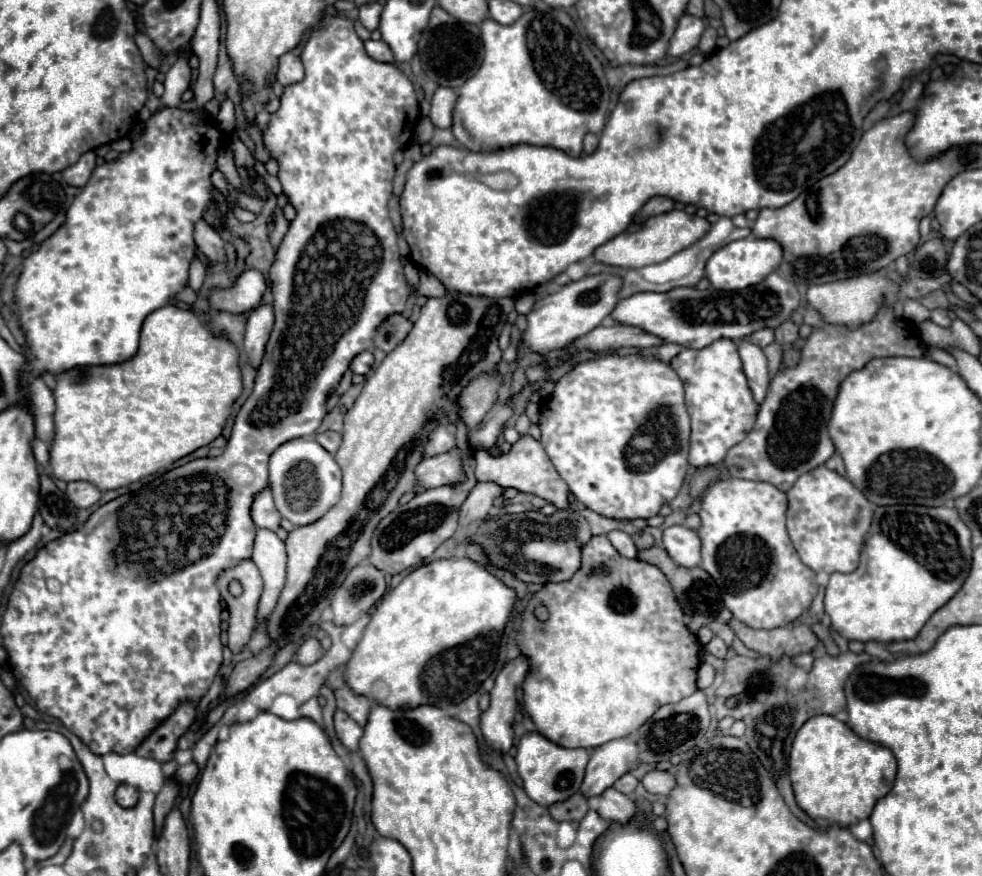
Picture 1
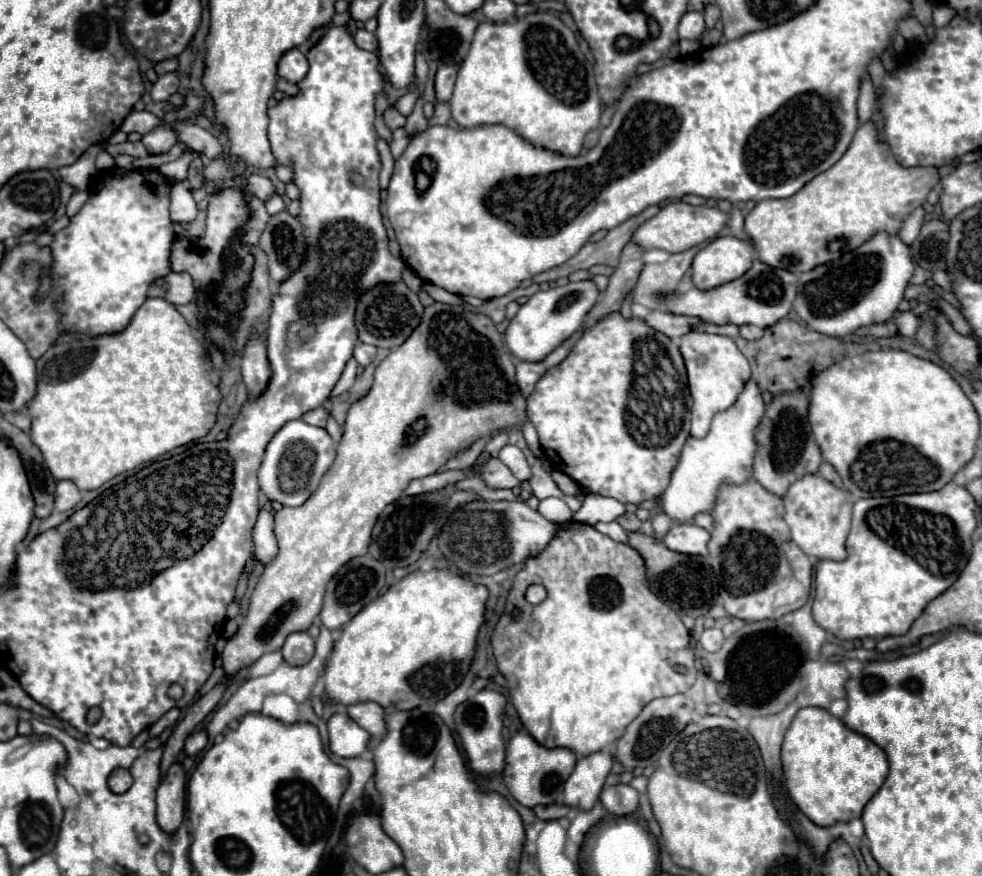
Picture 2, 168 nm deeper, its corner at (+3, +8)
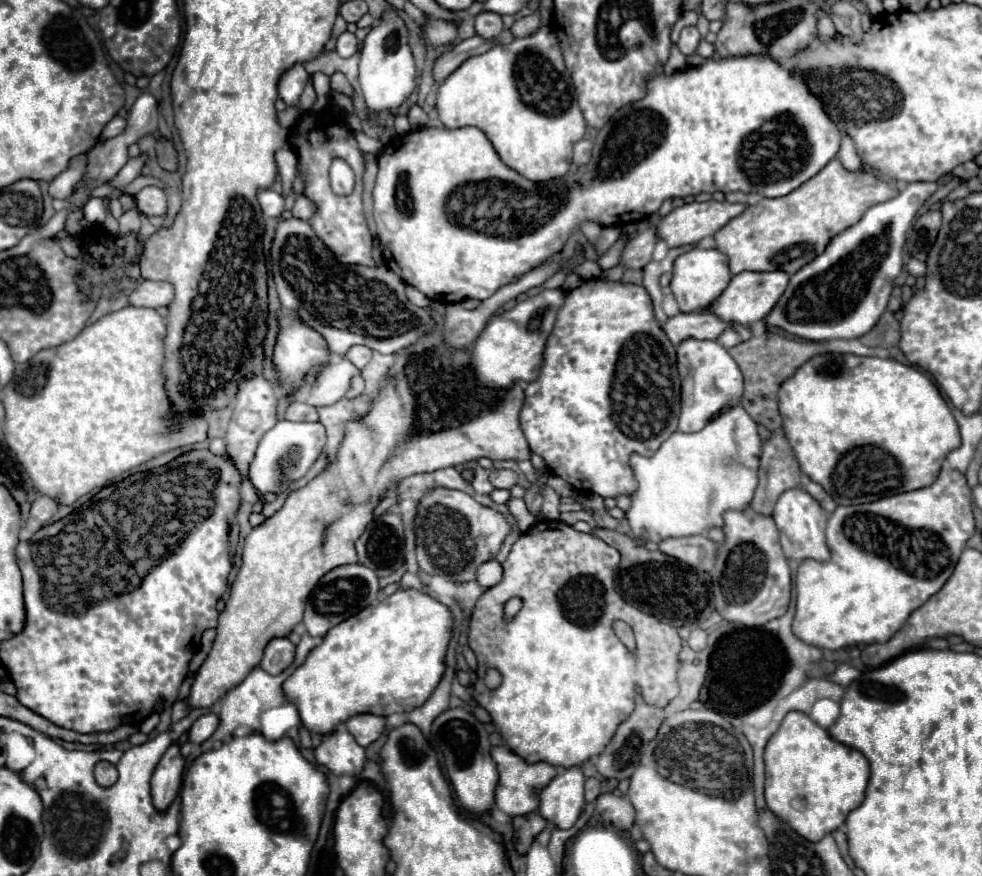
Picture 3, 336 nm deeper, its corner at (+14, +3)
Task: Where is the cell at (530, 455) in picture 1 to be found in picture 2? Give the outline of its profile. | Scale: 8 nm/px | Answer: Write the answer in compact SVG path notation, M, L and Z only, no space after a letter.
M441 471L441 473L433 473L421 479L415 479L409 483L409 487L405 489L405 495L423 495L423 493L437 493L443 491L447 485L453 485L461 479L465 479L467 473L465 471Z

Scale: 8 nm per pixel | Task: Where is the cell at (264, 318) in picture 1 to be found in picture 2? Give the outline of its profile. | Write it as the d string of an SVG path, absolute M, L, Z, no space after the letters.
M261 337L249 339L245 351L243 351L243 365L241 365L241 375L247 387L249 399L257 399L265 389L271 379L271 367L265 351L265 343Z

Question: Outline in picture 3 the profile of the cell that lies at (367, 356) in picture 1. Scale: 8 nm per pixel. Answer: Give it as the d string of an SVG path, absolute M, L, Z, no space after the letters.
M354 346L354 348L350 348L350 350L346 352L346 358L348 358L356 368L364 368L364 366L370 362L370 358L372 358L372 350L366 348L366 346Z

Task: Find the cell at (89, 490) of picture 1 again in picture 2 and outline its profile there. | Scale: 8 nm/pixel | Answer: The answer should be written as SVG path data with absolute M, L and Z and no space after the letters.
M59 481L55 489L55 511L69 511L73 509L81 499L81 491L69 483L69 481Z

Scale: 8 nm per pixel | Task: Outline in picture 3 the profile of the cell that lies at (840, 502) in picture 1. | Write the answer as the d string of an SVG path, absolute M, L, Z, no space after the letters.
M802 488L786 490L776 502L772 518L780 530L780 544L782 544L786 558L792 558L792 560L812 558L812 560L820 560L820 562L830 560L830 550L826 548L828 512L806 490L802 490Z

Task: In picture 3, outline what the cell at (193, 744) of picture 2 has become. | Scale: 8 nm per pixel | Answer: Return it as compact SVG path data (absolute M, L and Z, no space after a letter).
M210 712L210 714L206 714L206 716L200 716L200 718L192 724L192 728L190 728L190 732L188 732L188 740L194 742L194 744L202 744L206 738L212 736L212 732L216 730L216 726L218 726L218 716L216 716L214 712Z

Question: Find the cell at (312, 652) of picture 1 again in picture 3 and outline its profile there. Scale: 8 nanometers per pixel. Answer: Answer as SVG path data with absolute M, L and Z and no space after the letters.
M272 638L264 650L260 666L270 674L278 674L294 662L294 654L296 646L288 638Z

